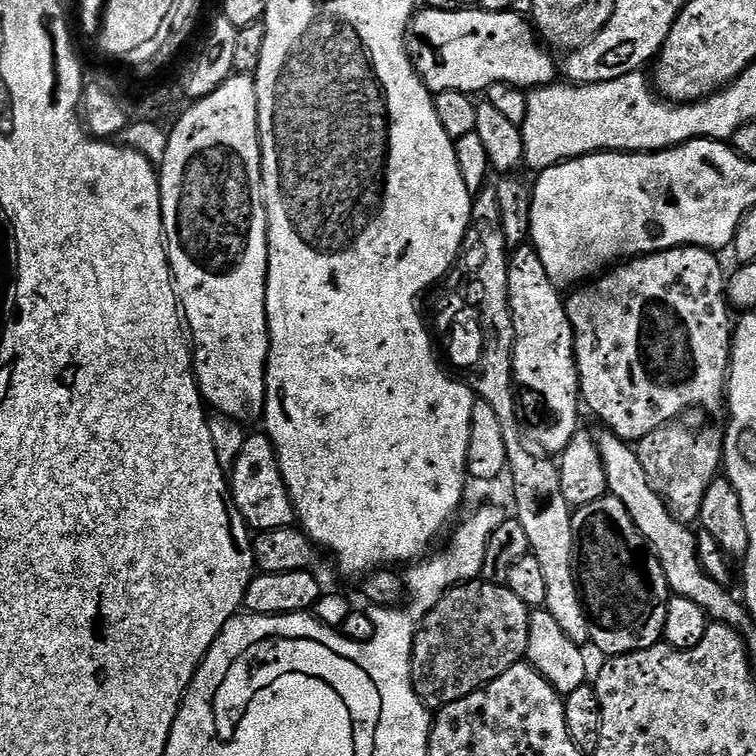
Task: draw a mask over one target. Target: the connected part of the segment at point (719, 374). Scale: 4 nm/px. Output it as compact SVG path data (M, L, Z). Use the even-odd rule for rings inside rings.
M671 248L665 252L651 252L648 256L637 256L627 262L621 262L611 270L595 277L591 282L577 287L576 292L566 300L572 341L576 351L576 369L580 375L580 394L583 403L601 420L603 427L612 432L619 440L635 442L646 434L658 430L664 424L670 424L681 419L683 412L691 408L705 408L712 412L723 405L726 400L726 385L728 383L728 366L732 354L733 321L728 321L730 311L729 299L726 295L726 273L720 265L715 251L706 248Z

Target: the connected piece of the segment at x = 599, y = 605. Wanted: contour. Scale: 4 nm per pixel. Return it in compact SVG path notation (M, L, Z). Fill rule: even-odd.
M605 494L602 498L598 498L594 502L584 504L581 508L575 509L572 513L572 533L574 534L574 554L572 555L572 567L576 570L576 586L580 589L580 601L584 607L586 618L590 622L590 641L600 652L605 652L605 657L625 656L631 652L638 650L646 650L653 648L655 644L664 640L664 627L666 626L666 606L670 589L666 582L666 574L662 574L662 566L658 562L658 558L654 555L651 548L644 541L644 535L637 530L634 522L630 518L630 514L626 510L626 506L622 506L622 502L618 502L618 498L611 494Z

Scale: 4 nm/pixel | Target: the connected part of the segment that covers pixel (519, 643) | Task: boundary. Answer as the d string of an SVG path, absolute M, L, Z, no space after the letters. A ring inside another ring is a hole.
M477 578L449 588L438 604L419 621L416 635L412 637L412 689L416 697L425 709L439 710L494 682L506 674L510 666L527 657L531 621L532 612L528 604L505 585L488 584Z

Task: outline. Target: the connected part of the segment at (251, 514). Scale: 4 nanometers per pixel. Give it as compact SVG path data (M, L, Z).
M266 434L260 436L245 435L242 450L230 469L230 487L232 501L249 529L257 533L293 527L296 520L296 509L288 488L284 485L280 463L276 457L276 447Z

